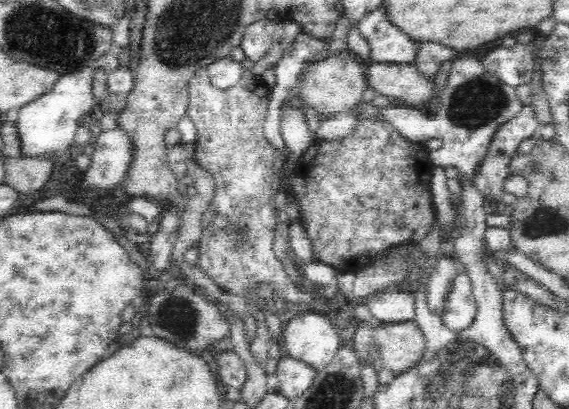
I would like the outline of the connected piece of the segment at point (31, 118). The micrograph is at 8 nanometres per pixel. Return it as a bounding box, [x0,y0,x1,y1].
[16,66,96,160]

